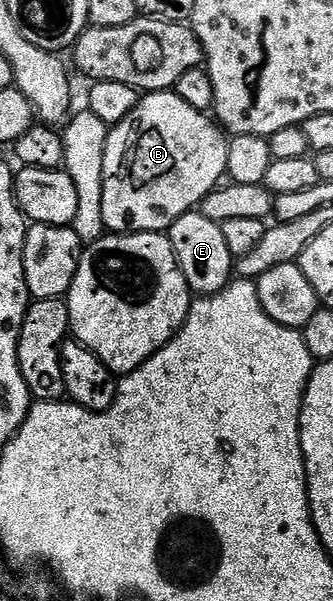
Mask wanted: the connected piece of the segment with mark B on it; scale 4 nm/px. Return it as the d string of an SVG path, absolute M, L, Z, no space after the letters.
M165 90L147 93L126 119L115 124L106 142L102 186L102 218L109 233L167 233L182 214L216 191L228 171L228 140L208 118L190 102L182 102L175 91Z

